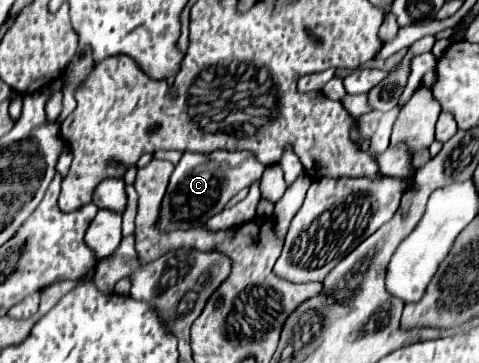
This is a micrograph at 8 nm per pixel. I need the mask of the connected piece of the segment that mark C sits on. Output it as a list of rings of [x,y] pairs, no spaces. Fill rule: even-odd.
[[[217,150],[209,156],[185,152],[171,174],[167,194],[161,202],[157,228],[161,232],[173,232],[179,228],[189,230],[195,226],[203,226],[211,216],[221,212],[225,208],[225,204],[239,190],[251,186],[253,182],[259,182],[263,170],[265,170],[265,166],[259,164],[251,152]]]

